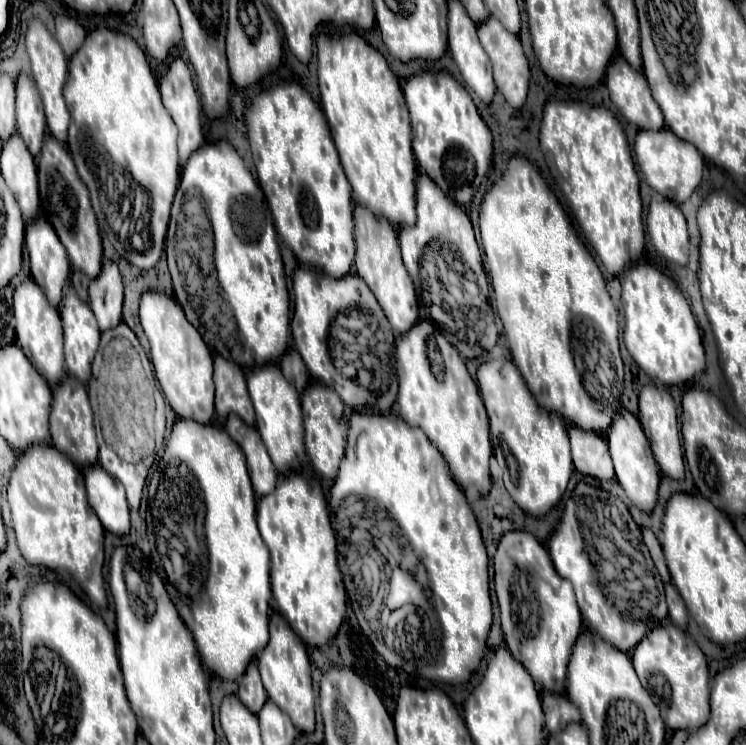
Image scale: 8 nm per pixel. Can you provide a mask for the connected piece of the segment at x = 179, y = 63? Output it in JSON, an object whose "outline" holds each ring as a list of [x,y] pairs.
{"outline":[[[175,56],[165,72],[165,76],[161,78],[161,96],[165,98],[163,104],[167,108],[167,112],[171,114],[171,118],[175,120],[177,128],[179,128],[179,160],[181,164],[187,162],[187,158],[199,150],[199,146],[203,144],[203,124],[201,124],[201,116],[203,116],[203,106],[201,106],[201,98],[199,98],[199,90],[195,86],[193,74],[191,74],[191,66],[187,60],[183,60],[181,56]]]}

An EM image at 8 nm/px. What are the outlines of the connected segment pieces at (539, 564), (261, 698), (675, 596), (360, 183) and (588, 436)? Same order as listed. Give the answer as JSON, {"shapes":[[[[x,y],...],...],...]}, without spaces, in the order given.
{"shapes":[[[[511,530],[501,536],[495,552],[495,592],[501,606],[505,642],[513,656],[545,690],[565,692],[567,662],[581,632],[581,612],[571,582],[559,578],[547,550],[533,534]]],[[[251,662],[251,666],[247,668],[245,676],[241,678],[241,684],[239,684],[239,692],[237,692],[239,700],[253,712],[257,714],[265,700],[267,700],[267,692],[263,688],[263,682],[259,678],[259,668],[257,668],[257,662]]],[[[671,582],[665,584],[665,594],[667,594],[667,604],[669,604],[669,620],[679,626],[681,630],[685,630],[687,626],[687,608],[683,598],[679,596],[679,592],[675,590],[675,586]]],[[[359,34],[329,38],[317,36],[318,84],[321,108],[329,120],[331,134],[353,188],[353,198],[373,214],[385,216],[391,224],[415,224],[415,156],[411,150],[411,120],[401,86],[383,54]]],[[[569,424],[567,432],[571,440],[573,464],[581,474],[589,474],[599,480],[615,478],[605,436],[589,432],[589,430],[579,430],[575,424]]]]}

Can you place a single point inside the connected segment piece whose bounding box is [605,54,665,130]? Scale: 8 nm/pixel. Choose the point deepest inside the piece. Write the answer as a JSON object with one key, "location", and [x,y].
{"location":[628,89]}

